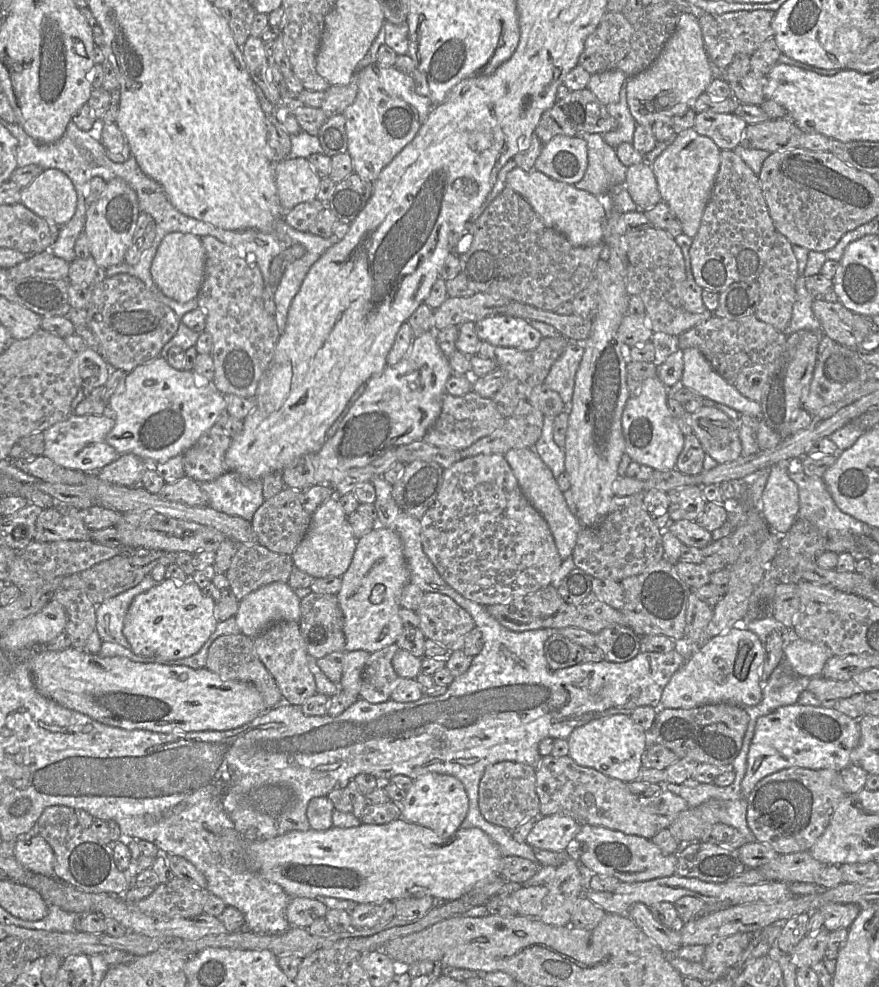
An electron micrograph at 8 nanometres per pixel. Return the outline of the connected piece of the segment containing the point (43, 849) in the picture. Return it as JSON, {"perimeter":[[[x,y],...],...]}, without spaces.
{"perimeter":[[[29,832],[15,840],[13,857],[28,871],[45,876],[54,875],[55,856],[51,846],[39,836],[29,837]]]}

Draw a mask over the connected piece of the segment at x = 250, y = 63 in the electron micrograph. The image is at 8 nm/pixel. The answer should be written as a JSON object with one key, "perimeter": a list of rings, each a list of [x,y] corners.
{"perimeter":[[[250,35],[242,47],[242,55],[253,82],[263,90],[267,99],[274,105],[275,111],[275,107],[282,106],[281,96],[272,82],[263,46],[260,37]]]}

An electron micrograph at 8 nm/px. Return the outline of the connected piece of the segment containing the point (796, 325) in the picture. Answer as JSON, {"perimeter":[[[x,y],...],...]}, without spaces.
{"perimeter":[[[799,276],[796,282],[796,300],[793,306],[790,323],[784,333],[792,334],[799,330],[813,330],[823,332],[818,319],[812,310],[815,298],[807,291],[805,277]]]}

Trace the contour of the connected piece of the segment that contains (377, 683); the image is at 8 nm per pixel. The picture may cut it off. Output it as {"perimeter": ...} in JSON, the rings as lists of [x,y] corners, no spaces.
{"perimeter":[[[396,643],[370,654],[367,659],[359,697],[378,704],[390,699],[394,683],[398,679],[392,659],[400,648]]]}

